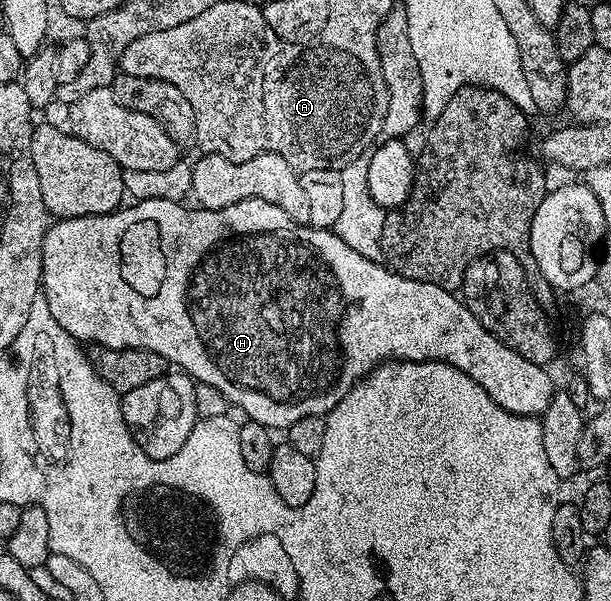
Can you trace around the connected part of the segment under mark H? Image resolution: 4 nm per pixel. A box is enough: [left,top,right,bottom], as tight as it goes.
[40,200,556,430]

